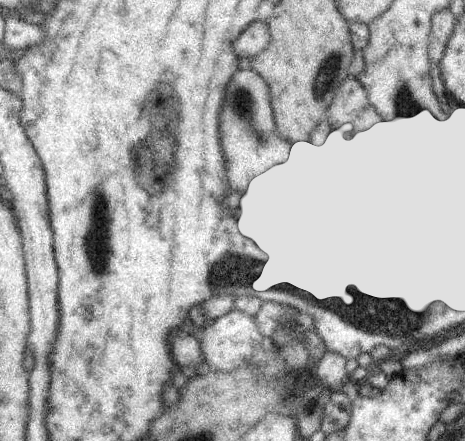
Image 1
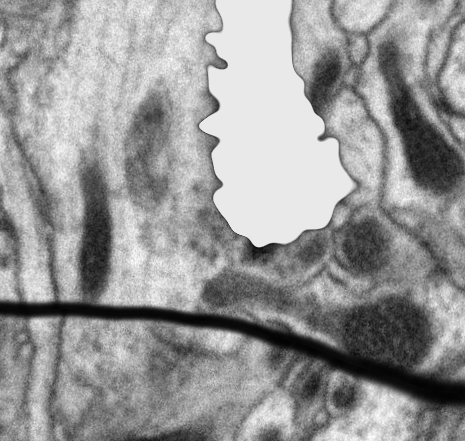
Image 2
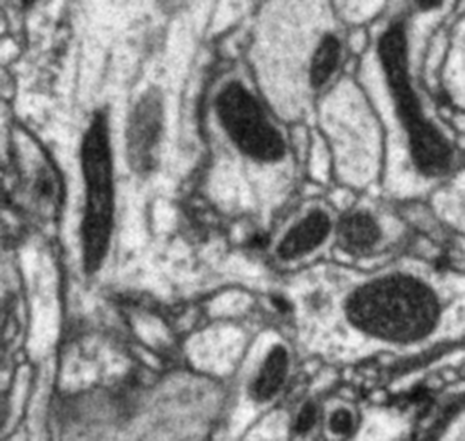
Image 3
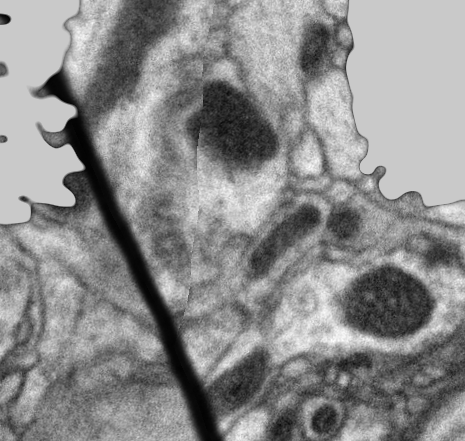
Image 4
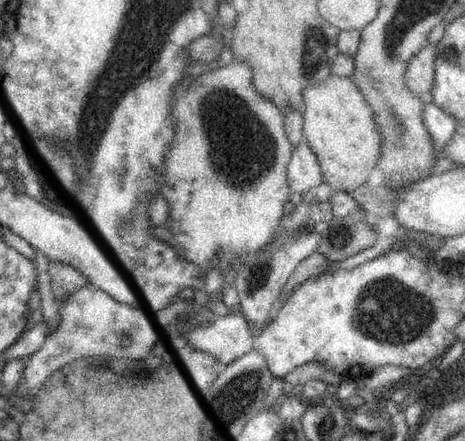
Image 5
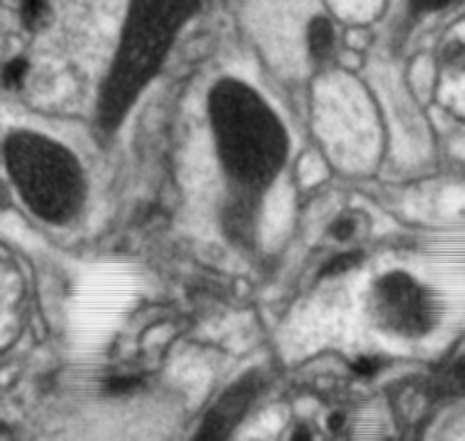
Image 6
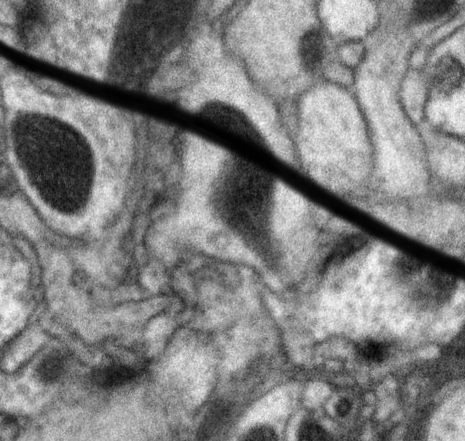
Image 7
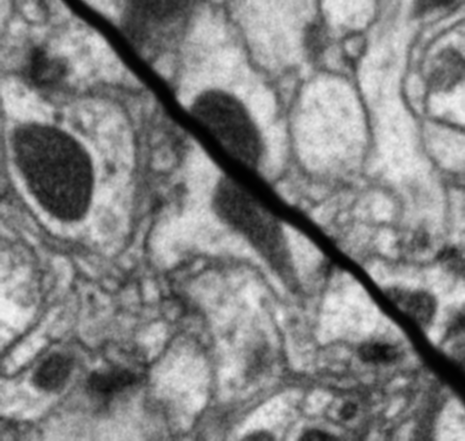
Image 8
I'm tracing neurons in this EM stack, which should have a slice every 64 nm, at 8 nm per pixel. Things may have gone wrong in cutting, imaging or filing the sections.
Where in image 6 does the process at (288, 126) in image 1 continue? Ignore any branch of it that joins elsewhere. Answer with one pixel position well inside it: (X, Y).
(297, 37)

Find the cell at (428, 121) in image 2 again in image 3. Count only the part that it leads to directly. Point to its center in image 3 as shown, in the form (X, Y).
(419, 154)

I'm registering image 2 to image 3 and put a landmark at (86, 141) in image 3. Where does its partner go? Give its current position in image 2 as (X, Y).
(84, 159)

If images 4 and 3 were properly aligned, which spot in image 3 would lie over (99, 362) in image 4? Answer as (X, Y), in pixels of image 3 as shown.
(84, 361)

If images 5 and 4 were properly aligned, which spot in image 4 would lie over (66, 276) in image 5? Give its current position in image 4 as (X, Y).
(67, 286)

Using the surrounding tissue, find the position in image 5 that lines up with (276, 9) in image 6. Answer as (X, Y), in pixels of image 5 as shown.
(268, 14)

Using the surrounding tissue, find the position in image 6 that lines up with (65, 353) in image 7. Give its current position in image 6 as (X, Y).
(59, 365)

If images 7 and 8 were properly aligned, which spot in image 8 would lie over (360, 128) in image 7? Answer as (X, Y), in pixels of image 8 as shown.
(362, 119)

